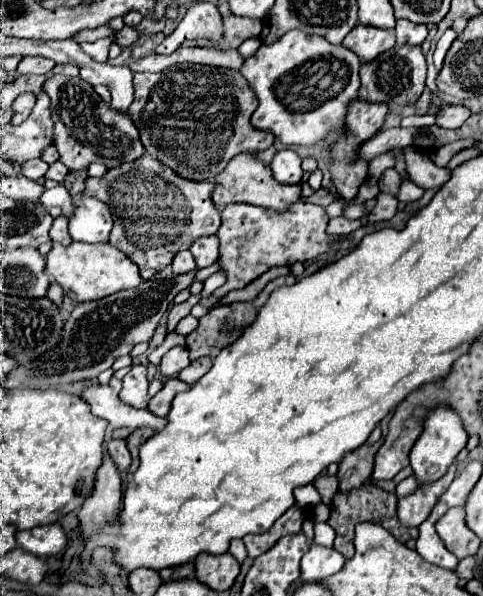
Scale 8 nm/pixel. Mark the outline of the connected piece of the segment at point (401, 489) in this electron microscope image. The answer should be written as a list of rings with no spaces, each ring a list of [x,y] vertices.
[[[408,477],[408,479],[404,479],[402,483],[396,485],[396,497],[398,497],[398,499],[400,499],[400,497],[406,497],[406,495],[410,495],[416,487],[418,487],[418,485],[416,485],[416,479],[414,479],[414,477]]]

